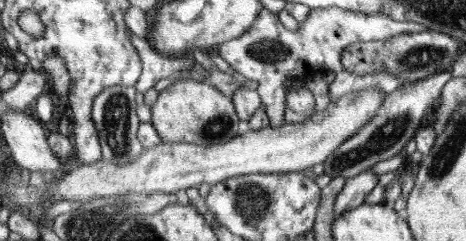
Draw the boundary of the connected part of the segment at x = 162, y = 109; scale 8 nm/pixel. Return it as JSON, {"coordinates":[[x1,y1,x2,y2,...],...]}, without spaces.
{"coordinates":[[192,78,173,81,166,89,159,91,157,101,151,107,151,122,163,143,196,143,196,145,222,144,235,138,238,131,237,111,230,99,226,99,208,80,197,81]]}

